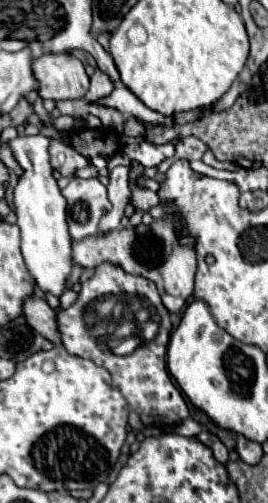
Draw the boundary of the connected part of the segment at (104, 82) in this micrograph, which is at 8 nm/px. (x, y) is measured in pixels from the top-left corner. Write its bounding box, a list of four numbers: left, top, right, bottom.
[85,71,113,103]

